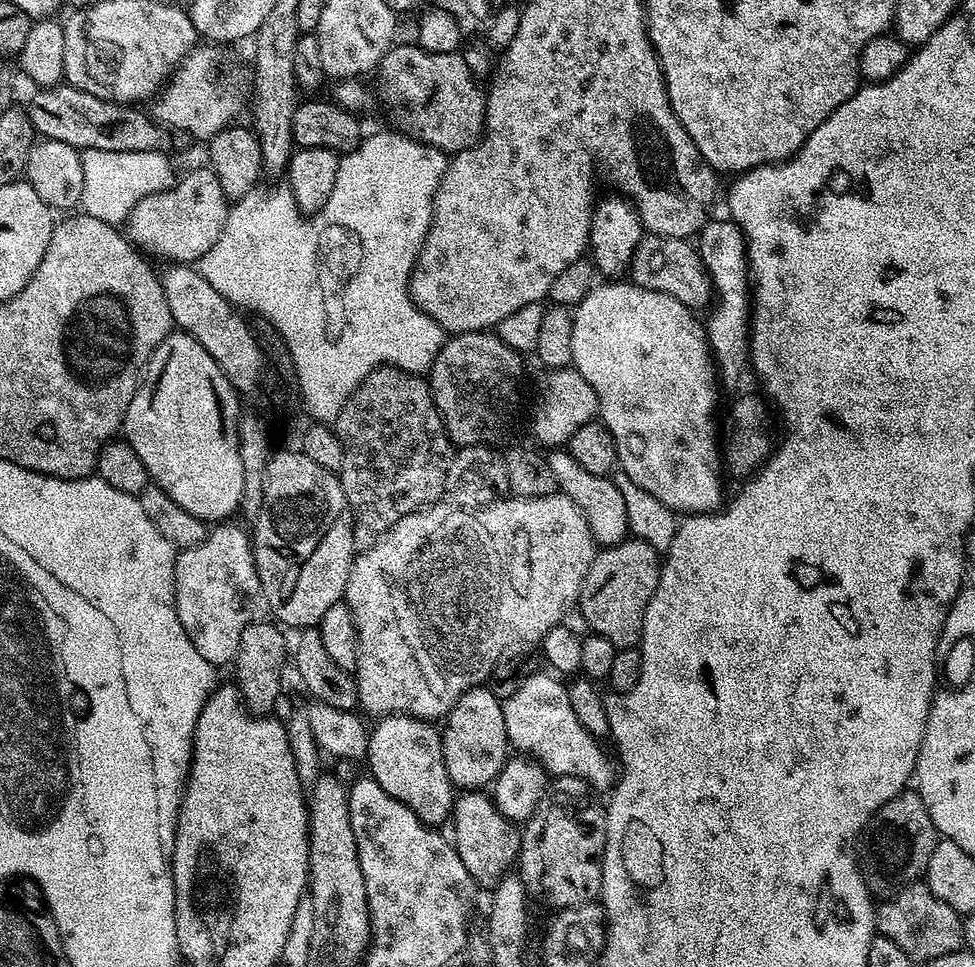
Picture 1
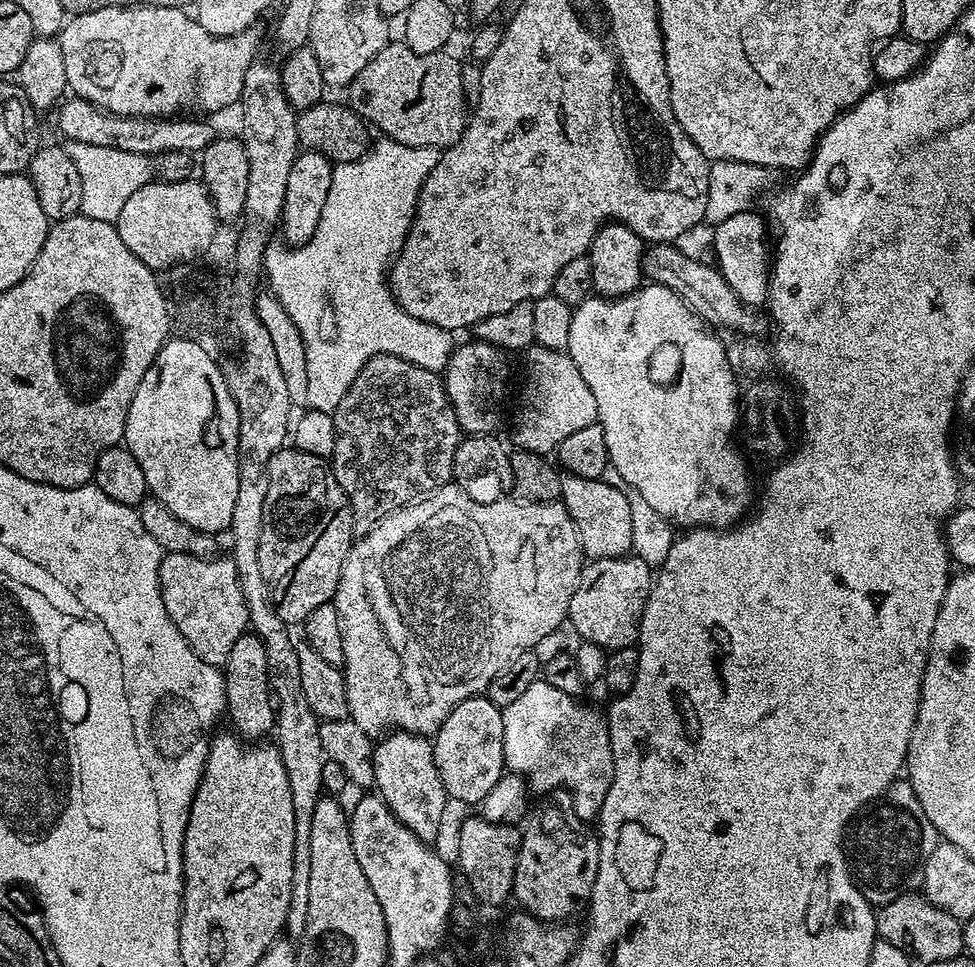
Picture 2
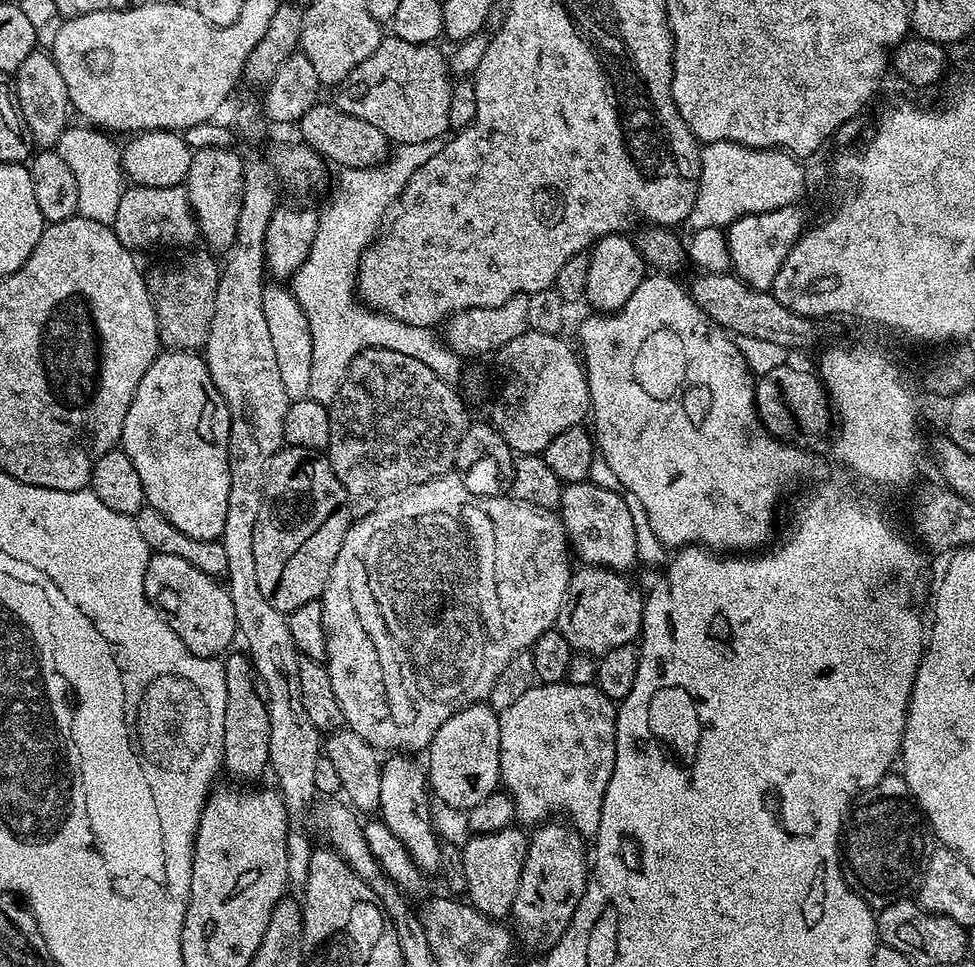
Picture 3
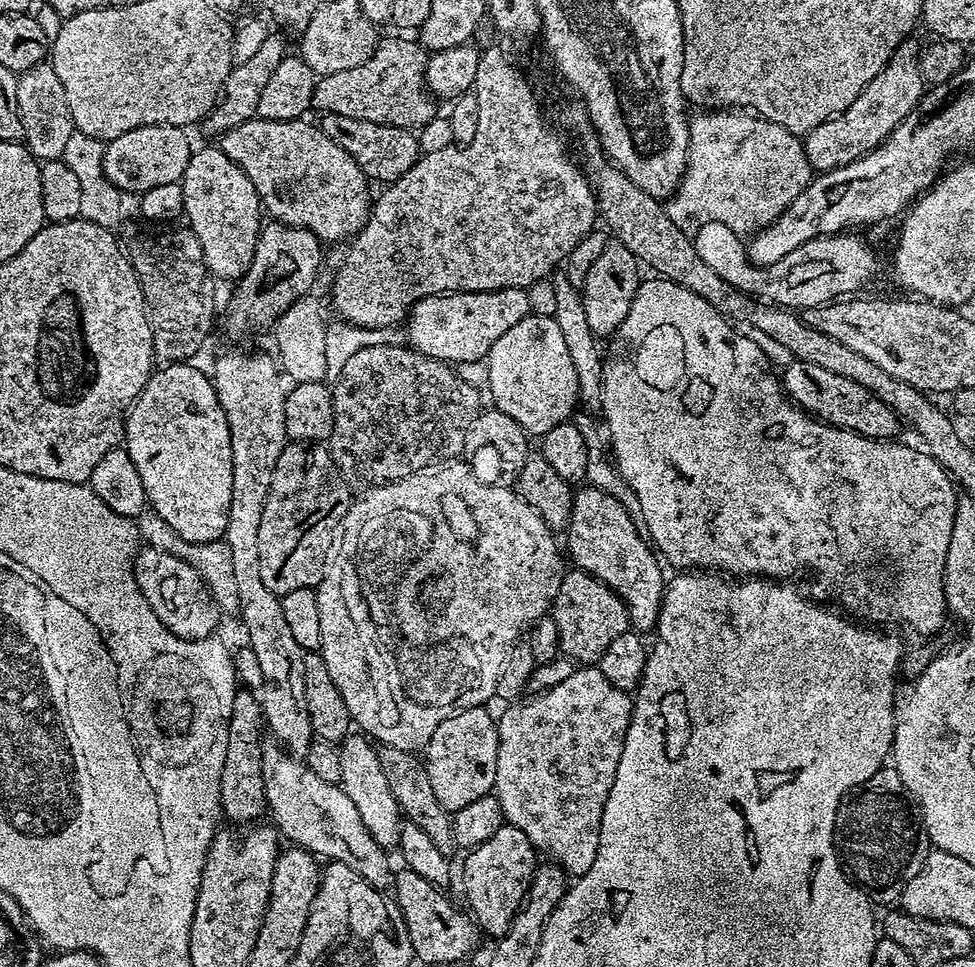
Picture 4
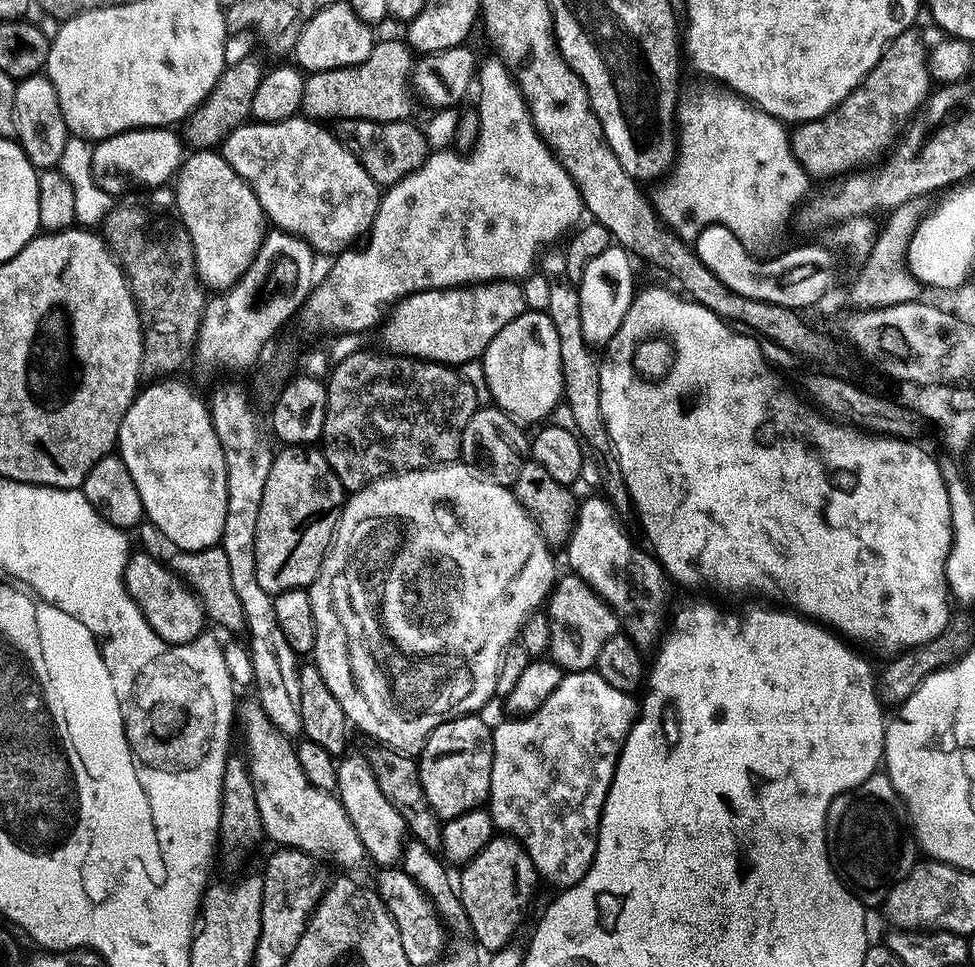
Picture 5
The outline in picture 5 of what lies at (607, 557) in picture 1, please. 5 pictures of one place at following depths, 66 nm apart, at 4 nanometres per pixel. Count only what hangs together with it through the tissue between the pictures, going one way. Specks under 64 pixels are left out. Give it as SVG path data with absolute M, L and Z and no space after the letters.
M561 575L547 601L546 611L550 622L550 659L565 673L586 672L595 665L602 646L621 631L614 610L582 577Z

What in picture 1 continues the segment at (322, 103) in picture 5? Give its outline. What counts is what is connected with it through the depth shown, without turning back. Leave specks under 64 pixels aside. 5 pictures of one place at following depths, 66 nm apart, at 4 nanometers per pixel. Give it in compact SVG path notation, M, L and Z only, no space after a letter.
M397 43L382 58L374 73L380 96L396 111L401 129L413 140L421 140L445 154L471 148L484 135L488 101L481 81L470 74L459 51L430 53L415 43Z

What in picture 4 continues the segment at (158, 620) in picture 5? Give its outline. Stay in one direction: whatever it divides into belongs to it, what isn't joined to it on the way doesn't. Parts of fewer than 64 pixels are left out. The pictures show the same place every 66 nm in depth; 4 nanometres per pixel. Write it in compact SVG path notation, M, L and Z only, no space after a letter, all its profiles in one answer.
M144 546L136 553L134 561L136 586L150 610L159 618L162 626L180 640L206 640L216 628L218 609L212 602L208 590L186 562L171 556L164 550Z

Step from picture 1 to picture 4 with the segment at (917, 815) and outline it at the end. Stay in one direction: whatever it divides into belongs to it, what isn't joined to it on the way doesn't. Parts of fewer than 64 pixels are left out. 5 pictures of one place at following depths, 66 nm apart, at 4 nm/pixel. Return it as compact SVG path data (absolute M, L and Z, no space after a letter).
M891 766L879 768L868 783L853 788L840 801L832 831L832 841L836 847L836 856L840 859L840 869L846 874L848 881L867 894L869 900L876 906L888 904L891 900L893 903L901 885L910 882L910 878L914 878L924 868L926 855L925 837L917 825L916 828L912 825L912 816L900 801L901 793L892 792L891 786L884 784L884 780L895 781L896 769Z

